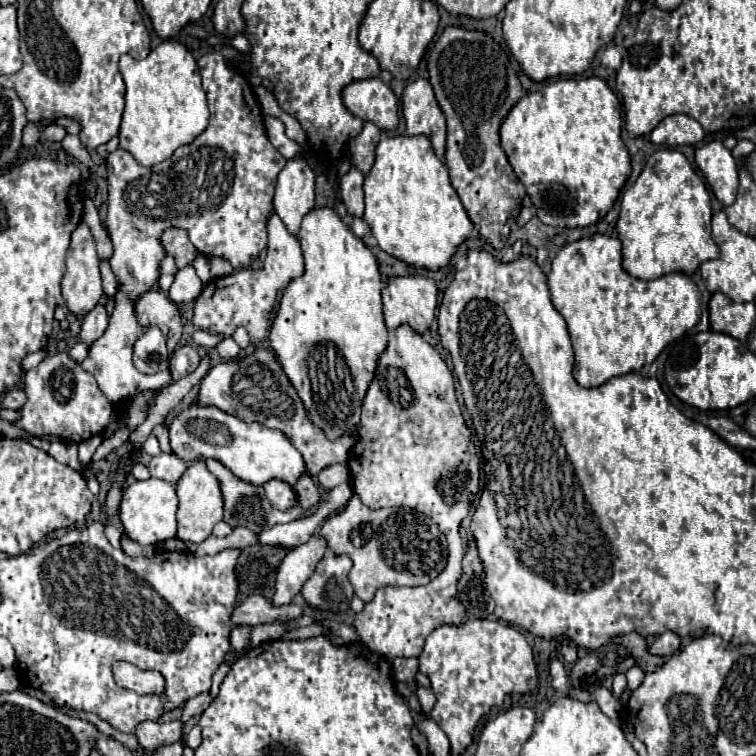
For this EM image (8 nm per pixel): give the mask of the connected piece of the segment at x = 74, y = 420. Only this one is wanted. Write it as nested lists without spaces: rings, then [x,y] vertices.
[[[57,352],[47,356],[37,368],[25,372],[23,378],[27,404],[21,408],[21,418],[15,422],[33,436],[55,434],[63,440],[83,442],[95,434],[101,434],[115,412],[113,404],[101,394],[93,374],[85,372],[81,364],[69,358],[67,352]]]

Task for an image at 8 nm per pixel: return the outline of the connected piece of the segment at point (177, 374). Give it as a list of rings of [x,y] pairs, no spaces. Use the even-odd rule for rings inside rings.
[[[183,344],[179,348],[175,348],[175,352],[169,358],[169,372],[173,380],[183,378],[185,374],[189,374],[199,366],[201,354],[197,352],[195,346],[191,344]]]

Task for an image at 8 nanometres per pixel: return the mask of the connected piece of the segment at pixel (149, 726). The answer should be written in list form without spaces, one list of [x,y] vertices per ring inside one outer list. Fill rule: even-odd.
[[[145,720],[141,724],[137,724],[135,736],[139,740],[139,746],[153,752],[161,746],[179,742],[183,734],[183,722],[181,720],[173,720],[173,722],[153,722],[153,720]]]

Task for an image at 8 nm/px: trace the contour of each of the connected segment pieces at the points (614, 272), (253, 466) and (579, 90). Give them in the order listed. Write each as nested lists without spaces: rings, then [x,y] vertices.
[[[595,234],[563,246],[551,262],[547,284],[553,306],[565,318],[571,334],[575,350],[573,376],[585,388],[601,386],[615,376],[639,372],[645,364],[651,364],[667,344],[691,330],[701,318],[701,294],[689,276],[671,272],[655,280],[637,280],[621,266],[621,242],[605,234]]]
[[[191,404],[181,414],[177,414],[169,424],[169,438],[171,448],[177,456],[181,456],[185,462],[197,460],[197,458],[215,458],[223,466],[227,466],[237,478],[263,486],[269,480],[283,480],[289,486],[295,486],[295,482],[307,474],[307,466],[299,450],[291,444],[291,440],[273,428],[261,426],[259,422],[243,422],[223,410],[217,410],[213,406],[197,406]]]
[[[559,78],[543,86],[543,90],[521,98],[501,126],[501,146],[517,174],[525,184],[533,202],[535,216],[553,228],[585,228],[605,218],[613,208],[623,184],[631,174],[629,152],[621,140],[621,102],[605,80],[591,78]]]

